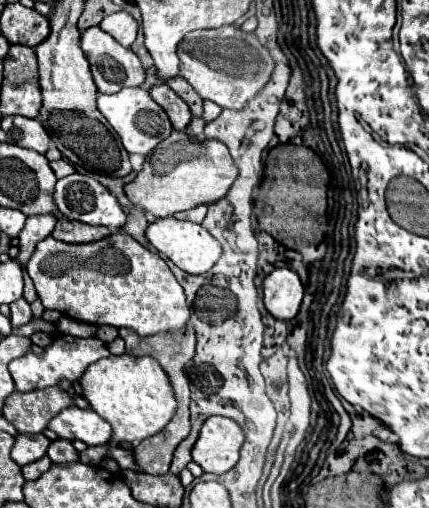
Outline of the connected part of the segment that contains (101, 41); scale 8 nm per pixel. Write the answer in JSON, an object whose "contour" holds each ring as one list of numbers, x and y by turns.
{"contour":[[91,26,91,28,83,30,81,50,91,64,91,74,93,74,93,80,95,80,99,92,113,94,113,92,119,92,119,86,123,88,123,86,141,86,143,84,145,70,139,62,139,58,129,48,123,48,119,42,115,42,113,36,103,32,99,26]]}

